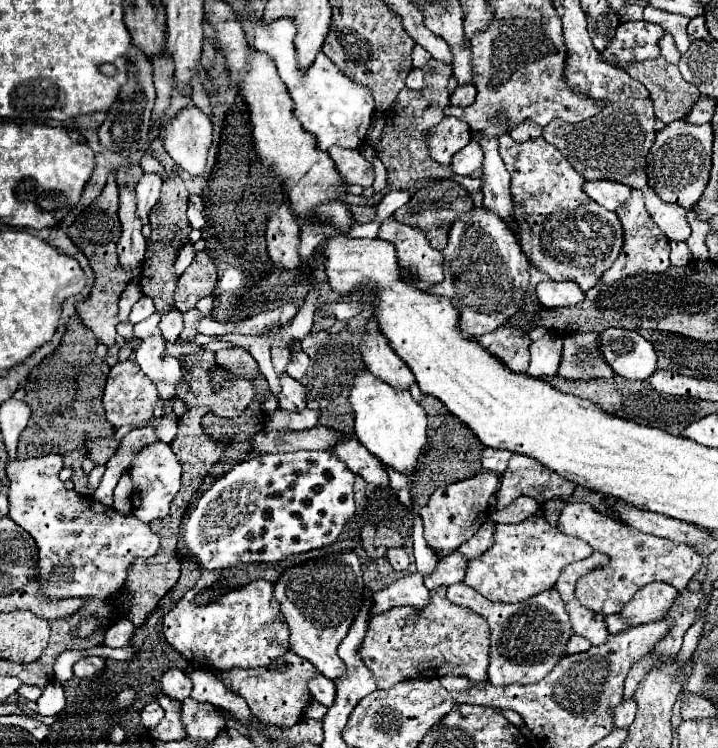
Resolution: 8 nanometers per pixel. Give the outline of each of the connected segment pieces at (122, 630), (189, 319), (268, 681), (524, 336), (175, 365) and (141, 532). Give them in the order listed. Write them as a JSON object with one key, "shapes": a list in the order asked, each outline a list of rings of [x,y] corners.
{"shapes":[[[[118,619],[106,629],[104,645],[108,645],[108,647],[124,647],[124,645],[130,643],[132,631],[134,631],[134,625],[128,619]]],[[[194,309],[194,311],[190,311],[190,313],[184,313],[184,337],[190,337],[190,335],[196,335],[196,331],[194,331],[194,325],[196,325],[196,321],[200,319],[200,313]]],[[[286,653],[286,657],[280,657],[272,665],[266,667],[254,667],[254,669],[228,669],[228,671],[214,671],[214,677],[220,679],[232,693],[246,699],[252,715],[256,715],[262,721],[272,721],[274,725],[292,727],[298,721],[304,719],[304,707],[310,701],[310,691],[306,689],[306,681],[314,677],[316,669],[310,665],[310,661],[298,657],[296,653]]],[[[498,327],[492,333],[480,335],[480,337],[470,337],[482,345],[490,355],[500,359],[510,371],[514,373],[526,373],[528,369],[528,333],[512,327]]],[[[158,327],[152,335],[140,341],[136,349],[136,363],[152,381],[166,381],[174,387],[182,381],[180,361],[166,351],[166,339]]],[[[44,455],[26,461],[12,461],[6,467],[10,479],[8,517],[30,533],[38,545],[38,565],[34,569],[40,583],[38,595],[48,601],[68,597],[112,597],[126,581],[126,571],[138,557],[152,557],[158,551],[158,535],[148,523],[134,515],[120,515],[86,495],[64,487],[58,479],[62,471],[60,455]]]]}

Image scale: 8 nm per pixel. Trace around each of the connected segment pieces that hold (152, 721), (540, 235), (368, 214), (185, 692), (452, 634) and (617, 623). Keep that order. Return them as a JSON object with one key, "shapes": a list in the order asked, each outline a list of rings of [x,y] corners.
{"shapes":[[[[148,703],[144,707],[144,711],[140,713],[140,717],[142,717],[142,723],[144,723],[146,729],[154,729],[162,721],[164,711],[162,711],[162,707],[158,703]]],[[[508,133],[498,137],[500,157],[510,173],[514,201],[514,235],[522,253],[538,271],[554,281],[572,281],[582,291],[598,283],[622,249],[622,223],[614,211],[602,209],[582,193],[582,175],[542,137],[518,143]]],[[[352,205],[350,211],[352,211],[356,223],[368,223],[376,217],[376,207],[356,207],[356,205]]],[[[176,667],[168,669],[162,675],[160,685],[162,685],[162,691],[176,701],[184,701],[186,697],[190,697],[190,691],[192,691],[192,681],[186,677],[184,671],[180,671]]],[[[448,601],[448,633],[440,633],[442,617],[408,617],[412,613],[412,607],[394,607],[370,619],[358,653],[362,663],[378,677],[378,689],[388,689],[406,679],[440,679],[446,673],[468,677],[474,683],[488,679],[490,631],[482,617]]],[[[606,615],[606,617],[604,617],[604,621],[606,621],[606,629],[608,629],[610,633],[620,633],[622,629],[626,629],[626,627],[628,627],[628,623],[626,623],[626,621],[622,621],[622,617],[620,617],[620,615]]]]}

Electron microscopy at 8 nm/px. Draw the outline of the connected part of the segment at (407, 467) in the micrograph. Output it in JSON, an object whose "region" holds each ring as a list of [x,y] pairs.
{"region":[[[368,367],[358,369],[354,381],[350,385],[348,401],[354,409],[354,429],[356,439],[382,463],[394,467],[404,475],[412,475],[418,455],[426,445],[426,413],[424,409],[412,399],[410,391],[396,389],[382,381],[380,377],[372,375]]]}

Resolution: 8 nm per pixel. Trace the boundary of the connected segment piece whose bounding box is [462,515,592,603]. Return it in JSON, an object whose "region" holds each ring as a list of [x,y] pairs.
{"region":[[[532,515],[522,523],[496,525],[494,545],[468,563],[468,571],[462,583],[476,589],[490,601],[518,603],[546,589],[552,589],[560,571],[566,565],[582,561],[590,555],[592,549],[584,541],[564,535],[562,531],[558,531],[558,527],[552,527],[542,515]]]}

